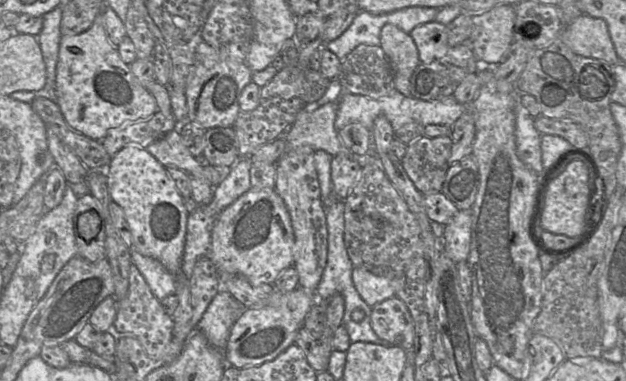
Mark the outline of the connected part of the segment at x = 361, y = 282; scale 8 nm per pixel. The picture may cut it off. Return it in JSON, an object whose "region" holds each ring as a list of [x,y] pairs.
{"region":[[[354,267],[352,281],[362,299],[371,307],[395,296],[390,279],[364,268]]]}

